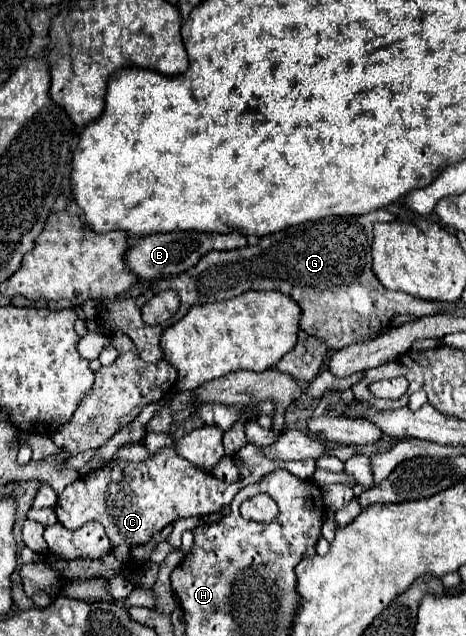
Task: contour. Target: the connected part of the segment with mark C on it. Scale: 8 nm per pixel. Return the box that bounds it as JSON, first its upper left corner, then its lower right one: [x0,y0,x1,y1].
[54,445,316,545]

